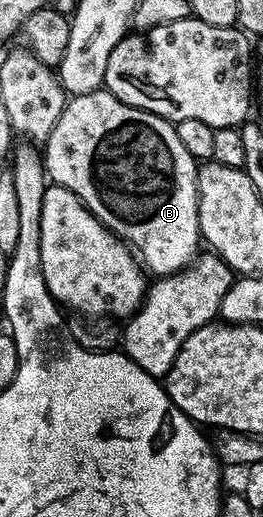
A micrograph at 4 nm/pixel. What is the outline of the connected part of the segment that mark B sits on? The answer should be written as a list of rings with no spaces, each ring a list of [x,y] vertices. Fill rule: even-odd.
[[[101,88],[84,95],[71,97],[66,103],[64,112],[60,112],[60,120],[56,120],[56,128],[52,128],[52,132],[44,143],[44,161],[49,181],[53,185],[63,186],[72,191],[83,206],[88,207],[110,231],[117,234],[127,246],[133,249],[143,267],[154,276],[176,274],[178,271],[186,269],[200,253],[202,229],[198,223],[199,163],[184,149],[184,144],[180,144],[180,136],[176,136],[174,127],[175,123],[168,121],[167,118],[161,118],[147,110],[124,104],[119,98],[112,96],[109,90]]]

